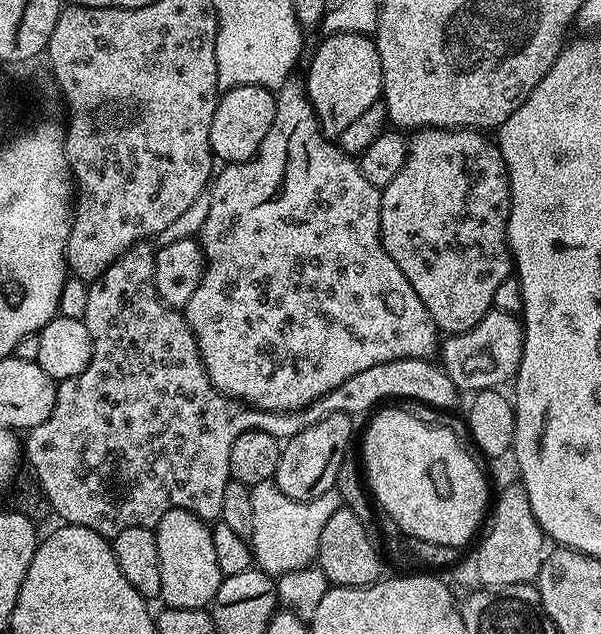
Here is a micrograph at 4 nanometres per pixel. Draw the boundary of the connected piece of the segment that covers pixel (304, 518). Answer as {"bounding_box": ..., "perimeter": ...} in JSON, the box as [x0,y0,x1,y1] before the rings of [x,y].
{"bounding_box":[249,480,342,578],"perimeter":[[[271,480],[252,485],[250,489],[253,534],[249,543],[256,567],[272,578],[308,567],[318,557],[321,533],[326,523],[342,507],[339,492],[331,489],[313,500],[301,501],[282,494]]]}

